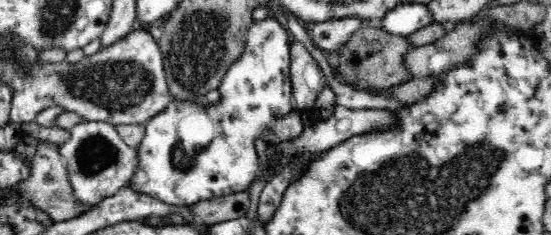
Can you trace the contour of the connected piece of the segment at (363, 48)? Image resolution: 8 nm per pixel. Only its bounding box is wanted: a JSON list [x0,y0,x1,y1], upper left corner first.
[337,26,414,87]

